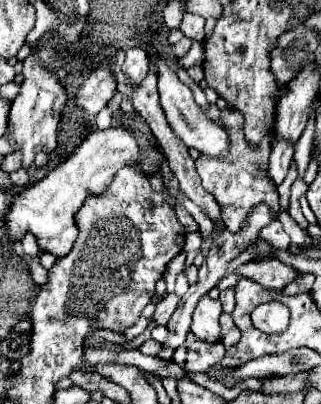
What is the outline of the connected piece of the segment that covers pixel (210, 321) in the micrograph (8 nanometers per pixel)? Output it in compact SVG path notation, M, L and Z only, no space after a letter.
M203 296L197 302L197 308L193 312L193 322L191 322L191 332L197 336L197 340L207 342L207 344L217 344L219 342L219 314L221 314L221 302L211 300L209 296Z

